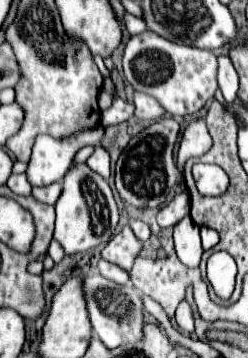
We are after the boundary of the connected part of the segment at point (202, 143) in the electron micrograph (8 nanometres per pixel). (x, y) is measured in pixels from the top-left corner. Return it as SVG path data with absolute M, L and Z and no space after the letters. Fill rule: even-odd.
M203 120L189 122L189 126L185 128L185 132L181 136L181 144L179 144L179 152L177 152L177 168L181 172L181 190L185 194L189 194L187 186L183 182L185 162L193 156L203 156L209 148L211 148L211 136L209 136L209 130L207 130L205 122Z

